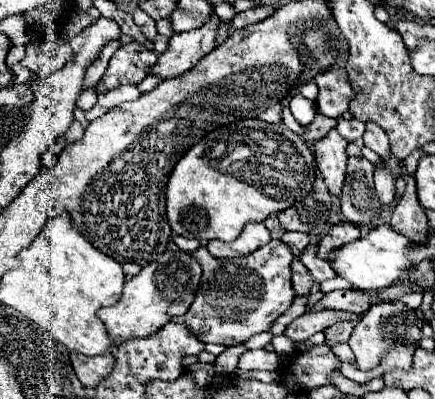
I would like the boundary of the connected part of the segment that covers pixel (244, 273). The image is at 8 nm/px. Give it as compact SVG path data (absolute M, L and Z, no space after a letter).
M270 240L266 246L242 258L214 258L204 246L200 246L194 256L202 264L202 286L194 298L194 306L190 306L182 318L174 318L174 322L188 326L204 344L212 342L228 348L246 342L268 330L296 296L290 282L290 264L296 256L282 240Z

